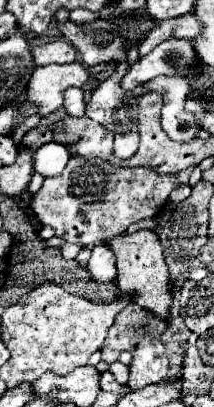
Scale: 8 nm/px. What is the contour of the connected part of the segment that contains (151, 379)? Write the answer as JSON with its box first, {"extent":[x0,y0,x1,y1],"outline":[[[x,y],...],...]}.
{"extent":[130,339,168,389],"outline":[[[142,339],[132,353],[130,363],[130,389],[142,389],[160,383],[168,373],[168,351],[160,339]]]}

